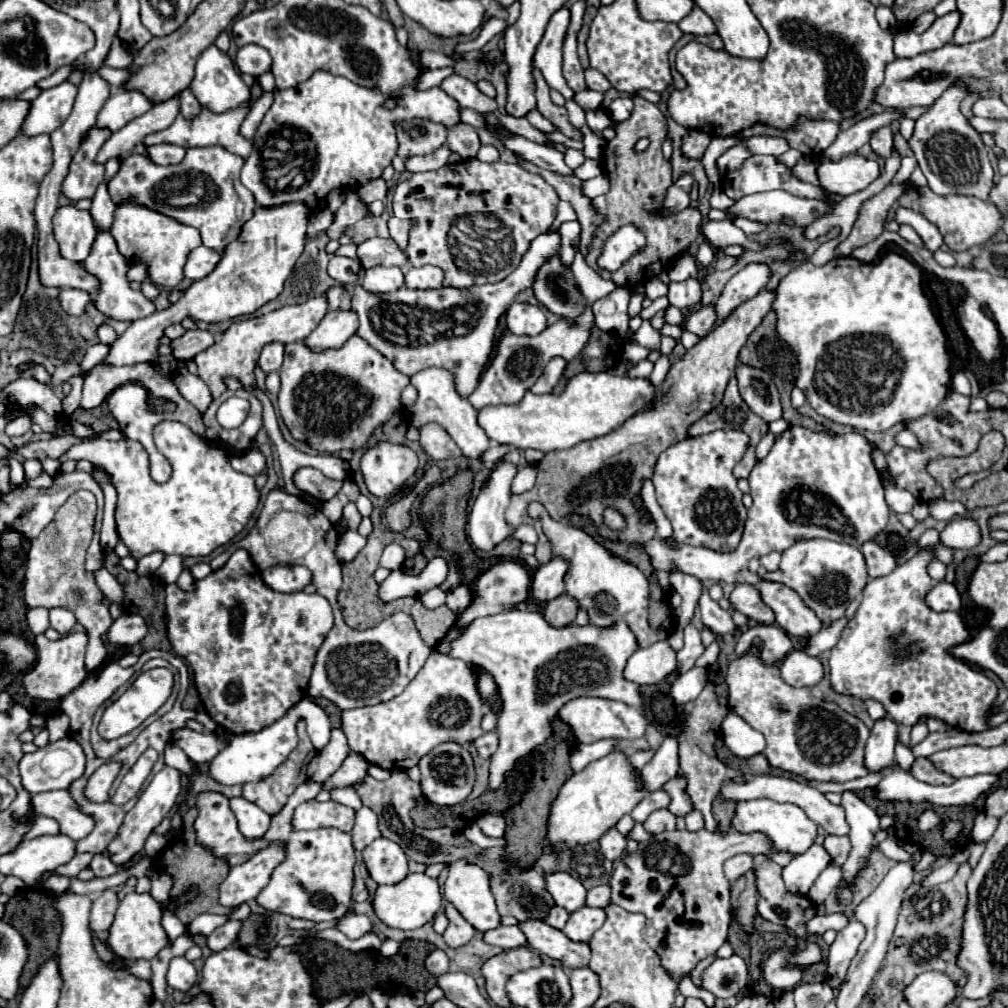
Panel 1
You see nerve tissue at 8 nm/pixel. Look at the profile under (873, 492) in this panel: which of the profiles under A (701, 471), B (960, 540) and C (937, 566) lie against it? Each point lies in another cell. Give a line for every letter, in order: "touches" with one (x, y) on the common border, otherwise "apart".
A: touches (715, 549)
B: apart
C: apart

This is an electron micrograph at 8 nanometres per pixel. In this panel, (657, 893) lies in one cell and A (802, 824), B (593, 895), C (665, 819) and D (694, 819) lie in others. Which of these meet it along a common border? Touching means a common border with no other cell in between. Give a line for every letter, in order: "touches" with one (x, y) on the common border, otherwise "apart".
A: touches (766, 837)
B: touches (611, 892)
C: touches (663, 831)
D: touches (693, 831)

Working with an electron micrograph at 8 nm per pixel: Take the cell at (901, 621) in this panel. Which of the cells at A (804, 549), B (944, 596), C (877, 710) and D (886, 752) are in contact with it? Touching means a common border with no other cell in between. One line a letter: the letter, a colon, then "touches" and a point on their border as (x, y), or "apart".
A: touches (863, 589)
B: touches (931, 607)
C: touches (880, 703)
D: touches (893, 721)

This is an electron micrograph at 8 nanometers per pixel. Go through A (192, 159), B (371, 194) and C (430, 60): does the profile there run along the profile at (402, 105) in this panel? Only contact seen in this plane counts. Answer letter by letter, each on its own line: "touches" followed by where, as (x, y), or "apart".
A: touches (245, 185)
B: touches (368, 182)
C: apart

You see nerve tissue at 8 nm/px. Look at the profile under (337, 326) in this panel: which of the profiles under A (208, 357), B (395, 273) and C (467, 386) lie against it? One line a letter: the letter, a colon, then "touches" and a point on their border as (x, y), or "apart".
A: touches (317, 325)
B: apart
C: touches (357, 319)

